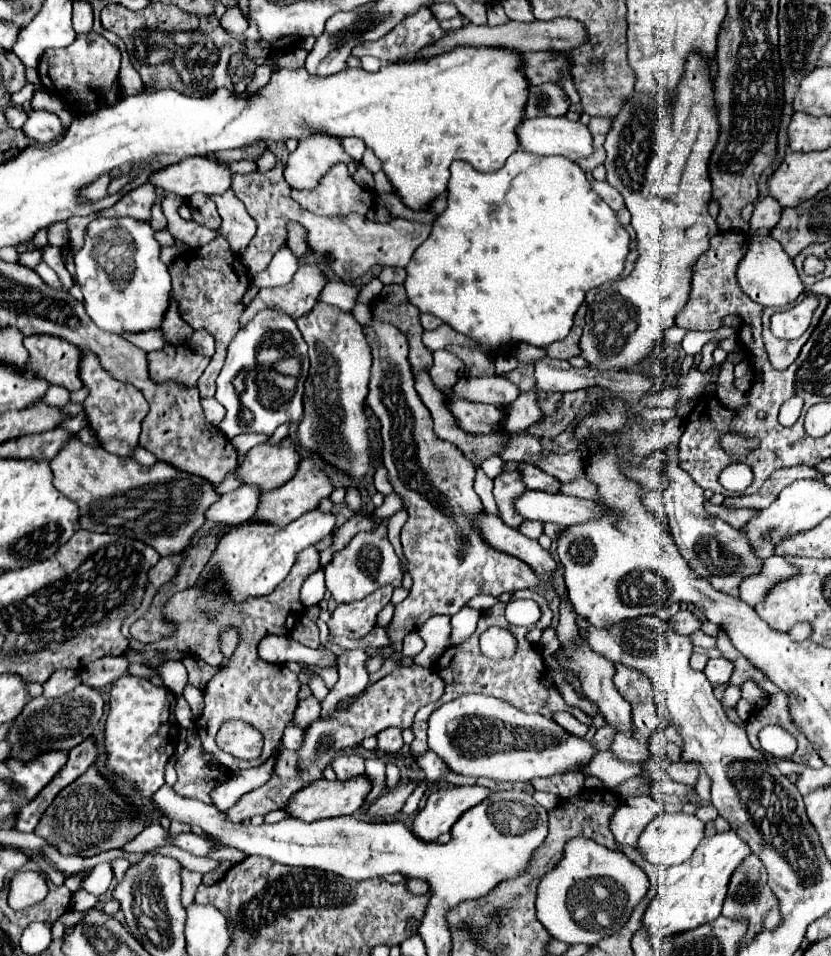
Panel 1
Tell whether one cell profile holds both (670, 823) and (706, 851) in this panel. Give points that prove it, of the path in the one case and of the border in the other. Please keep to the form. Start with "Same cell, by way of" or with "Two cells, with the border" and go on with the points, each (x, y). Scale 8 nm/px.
Two cells, with the border (671, 866), (686, 862), (705, 837)

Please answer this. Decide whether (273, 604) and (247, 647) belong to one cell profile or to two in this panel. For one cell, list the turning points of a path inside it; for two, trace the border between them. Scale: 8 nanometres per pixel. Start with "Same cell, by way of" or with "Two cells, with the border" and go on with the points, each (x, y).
Same cell, by way of (263, 624)

